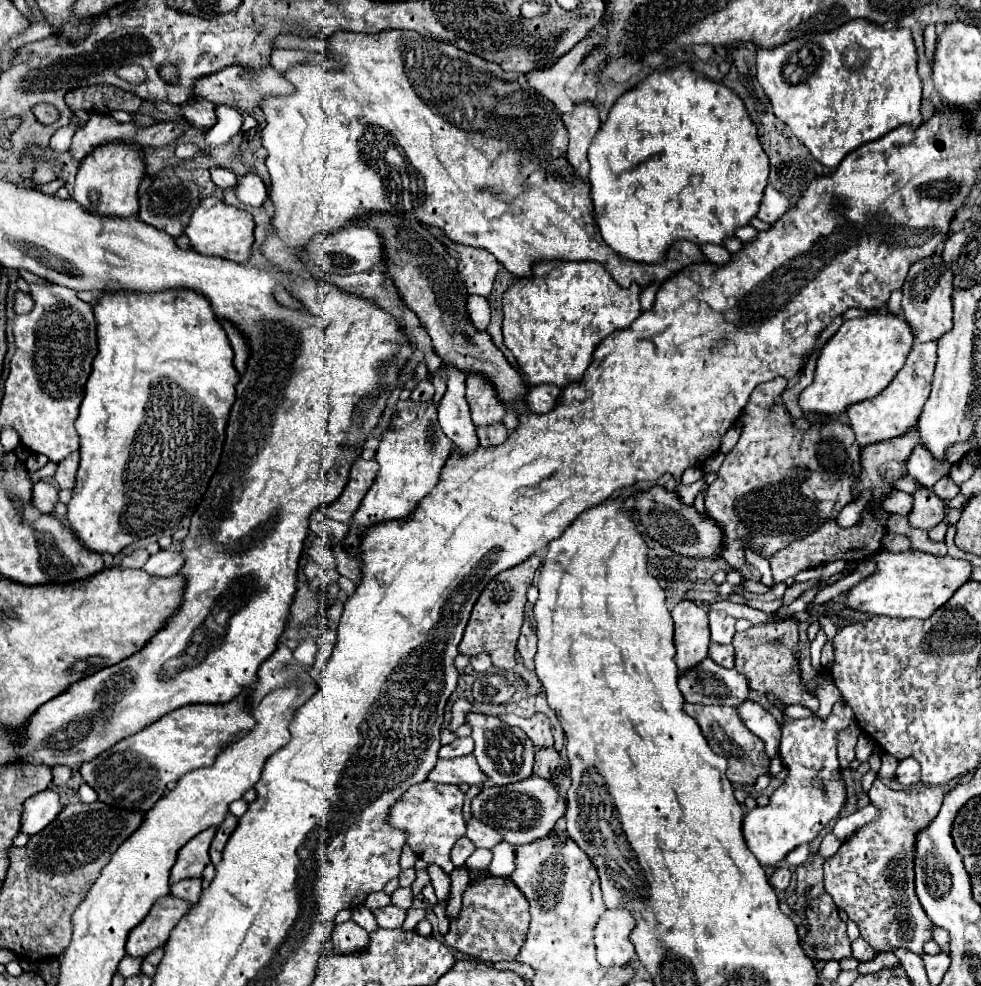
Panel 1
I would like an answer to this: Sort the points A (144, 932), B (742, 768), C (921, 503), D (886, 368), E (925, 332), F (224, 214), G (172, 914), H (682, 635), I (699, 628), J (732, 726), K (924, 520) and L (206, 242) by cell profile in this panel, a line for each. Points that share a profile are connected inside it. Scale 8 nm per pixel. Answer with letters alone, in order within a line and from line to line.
A G
B J
C K
D
E
F L
H I

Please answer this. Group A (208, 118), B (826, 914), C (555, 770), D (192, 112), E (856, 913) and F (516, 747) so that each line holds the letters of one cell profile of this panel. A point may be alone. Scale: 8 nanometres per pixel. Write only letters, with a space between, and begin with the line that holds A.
A D
B
C
E
F

